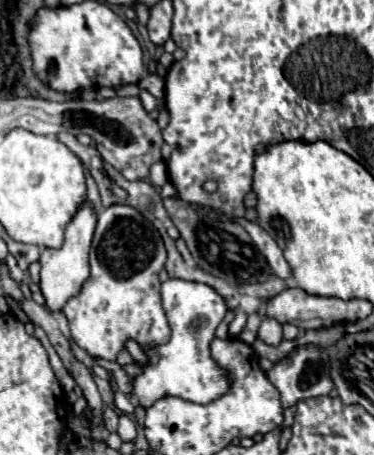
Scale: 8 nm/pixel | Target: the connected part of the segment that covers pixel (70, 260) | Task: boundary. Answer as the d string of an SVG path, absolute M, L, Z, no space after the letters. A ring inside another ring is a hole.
M83 203L83 207L77 211L77 215L73 217L73 221L69 223L65 231L65 245L61 249L45 249L39 259L41 263L39 287L45 297L45 305L49 307L51 313L59 313L63 305L81 291L83 283L89 277L89 247L91 247L91 237L95 231L95 221L97 221L97 215L89 207L89 203Z

